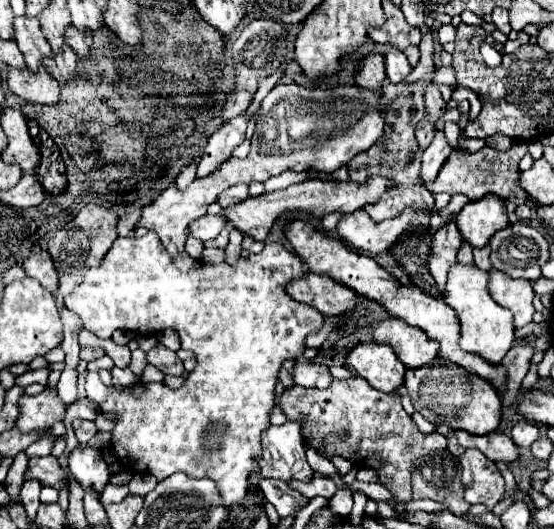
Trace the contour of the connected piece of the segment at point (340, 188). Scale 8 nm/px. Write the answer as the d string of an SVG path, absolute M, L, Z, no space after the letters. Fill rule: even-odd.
M371 177L367 185L357 185L355 181L347 181L347 183L329 183L329 181L321 181L321 179L309 179L297 185L291 185L287 189L281 191L269 191L263 193L259 197L249 197L243 203L231 205L227 209L223 209L223 217L241 233L251 235L255 241L263 241L273 225L273 221L277 217L281 217L285 211L307 211L315 217L323 217L327 213L339 211L339 213L353 213L357 209L363 209L365 203L377 201L381 197L381 193L385 193L385 189L391 187L391 181L385 177Z

